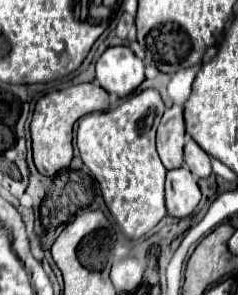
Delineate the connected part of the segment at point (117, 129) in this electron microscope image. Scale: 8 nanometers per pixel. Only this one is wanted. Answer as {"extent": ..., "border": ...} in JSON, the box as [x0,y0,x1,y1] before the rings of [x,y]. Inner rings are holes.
{"extent":[77,89,165,239],"border":[[[145,89],[131,95],[113,111],[91,113],[79,119],[77,147],[90,175],[98,183],[105,205],[127,239],[139,239],[149,233],[165,215],[165,173],[156,150],[159,119],[165,111],[161,95]]]}

